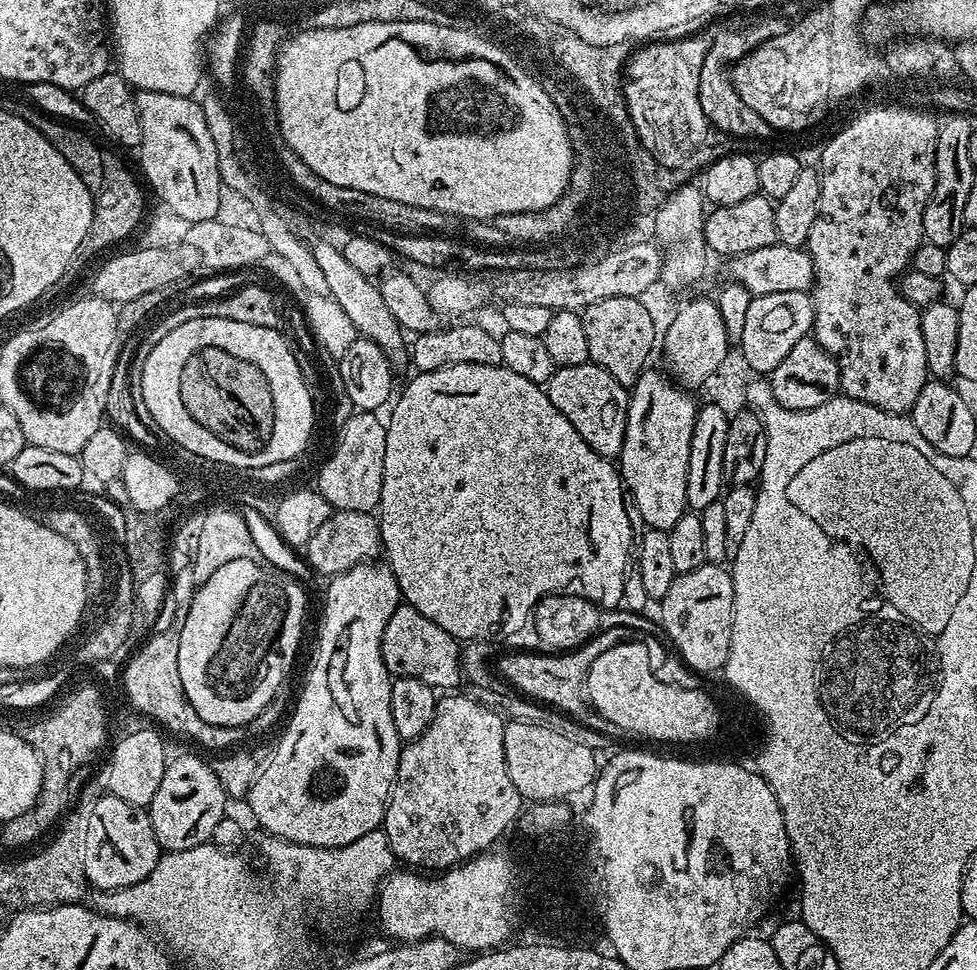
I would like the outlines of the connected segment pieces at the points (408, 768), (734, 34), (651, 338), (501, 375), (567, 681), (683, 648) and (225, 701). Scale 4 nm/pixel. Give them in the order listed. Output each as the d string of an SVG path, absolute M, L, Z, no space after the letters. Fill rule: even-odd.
M444 694L436 701L436 713L430 722L430 726L426 726L426 730L422 730L420 736L415 736L413 740L407 741L401 747L400 761L398 762L398 770L396 771L396 781L392 784L392 794L388 798L388 805L384 811L384 822L382 830L388 839L388 845L392 851L393 857L397 861L405 860L405 865L411 866L416 870L447 870L455 868L471 860L480 853L489 851L493 847L492 844L512 823L519 821L522 816L522 797L518 794L514 782L510 782L510 774L506 770L506 754L504 753L504 726L505 720L498 718L498 714L494 714L494 710L486 710L486 706L482 706L478 702L474 702L466 694L460 696L452 696L456 694Z
M732 16L719 21L713 29L710 50L706 52L699 74L699 102L706 114L709 125L715 130L738 138L766 138L773 135L774 129L760 116L742 102L738 92L731 84L731 68L754 51L752 40L760 40L760 32L768 32L764 24L754 19Z
M608 297L594 302L582 312L586 342L590 346L588 359L602 366L610 378L614 378L623 388L631 390L638 378L649 367L652 347L657 347L658 333L648 313L648 304L637 297Z
M459 364L433 372L416 372L413 377L404 393L395 397L392 413L386 416L386 466L378 505L382 552L385 557L388 555L386 563L398 582L403 603L430 618L430 622L442 626L442 630L460 642L472 641L483 632L512 632L512 628L524 620L528 604L532 604L540 592L580 596L601 610L619 609L622 590L626 586L624 575L628 572L628 559L634 556L634 532L632 536L633 517L617 465L609 457L599 456L586 446L582 434L558 414L554 402L550 402L541 385L522 378L522 374L514 374L514 370L485 364Z
M605 627L599 634L585 641L584 644L569 651L561 651L559 654L544 655L540 651L516 650L513 656L499 657L500 666L498 672L507 683L519 695L548 705L573 718L580 718L586 712L586 681L588 671L598 658L606 650L610 650L615 644L623 644L629 639L630 633L624 628Z
M704 563L698 570L677 574L658 602L660 624L680 656L696 672L719 673L730 654L734 618L734 582L724 564Z
M247 558L227 562L214 570L214 574L195 589L196 597L192 604L187 605L187 612L182 617L182 623L178 631L178 675L181 678L182 690L189 699L190 706L198 710L198 718L202 718L207 724L213 724L215 728L244 728L251 720L256 720L264 712L264 707L276 696L276 691L284 684L292 663L296 660L296 651L300 648L300 635L304 632L304 592L303 587L289 575L281 574L271 567L265 566L259 559Z

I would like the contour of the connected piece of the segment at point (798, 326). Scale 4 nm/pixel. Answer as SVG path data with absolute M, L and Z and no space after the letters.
M791 292L790 294L762 294L753 296L743 324L741 342L738 351L753 368L753 373L770 374L790 354L790 349L803 336L809 335L814 322L814 306L808 292Z

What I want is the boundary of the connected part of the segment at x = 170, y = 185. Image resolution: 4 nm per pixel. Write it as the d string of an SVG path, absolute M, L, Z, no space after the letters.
M138 90L136 92L135 104L138 106L140 124L142 128L142 138L138 146L138 152L140 154L140 166L149 182L149 189L152 192L160 192L159 201L168 204L173 210L179 214L184 220L194 223L198 221L208 221L215 219L219 215L219 208L222 202L222 196L224 197L224 189L222 186L221 178L219 176L218 168L218 152L215 149L214 142L211 140L210 130L207 129L206 118L203 105L193 97L180 96L172 94L162 94L161 91L142 91Z

